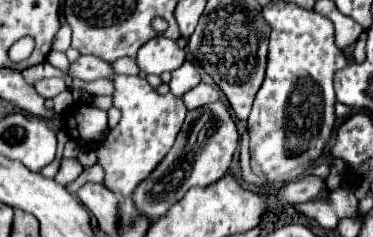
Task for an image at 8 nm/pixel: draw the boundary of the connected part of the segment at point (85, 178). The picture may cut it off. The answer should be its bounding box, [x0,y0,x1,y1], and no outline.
[65,164,104,194]

